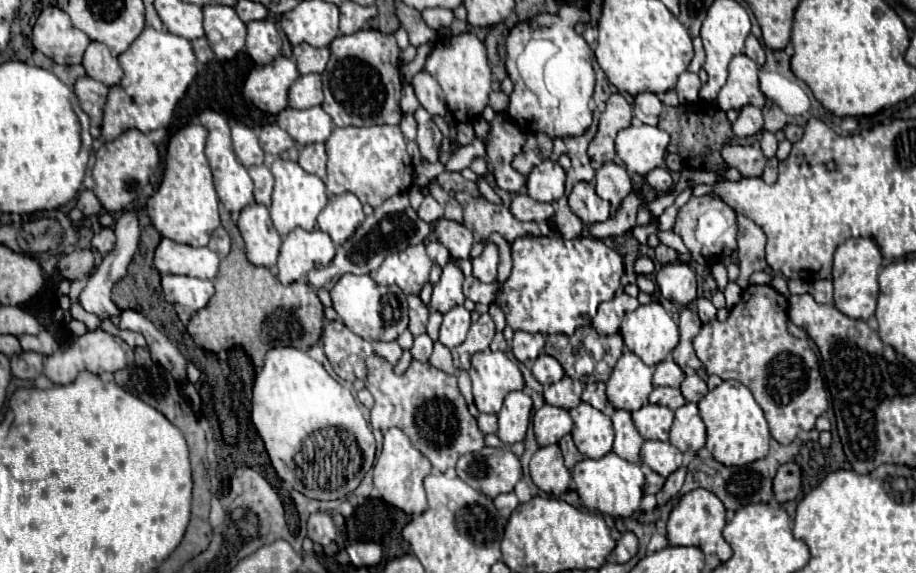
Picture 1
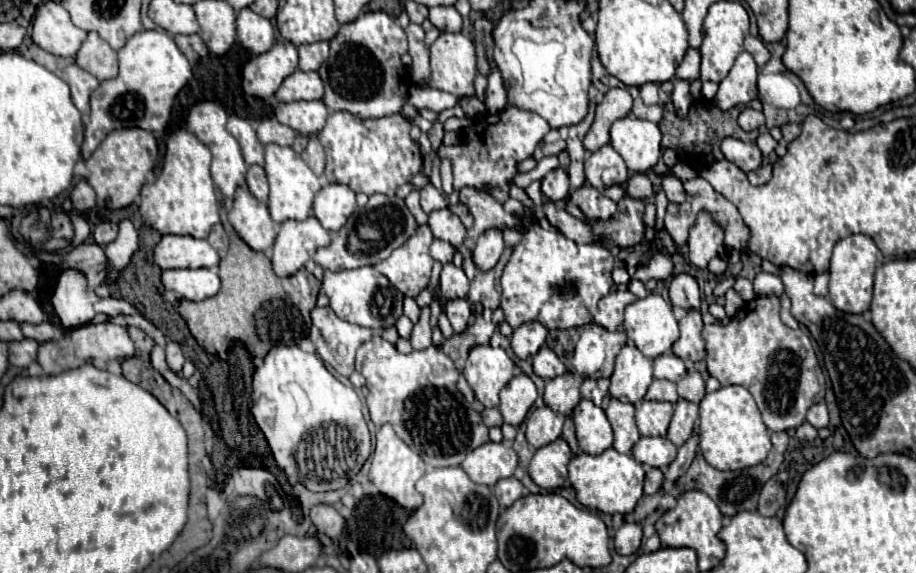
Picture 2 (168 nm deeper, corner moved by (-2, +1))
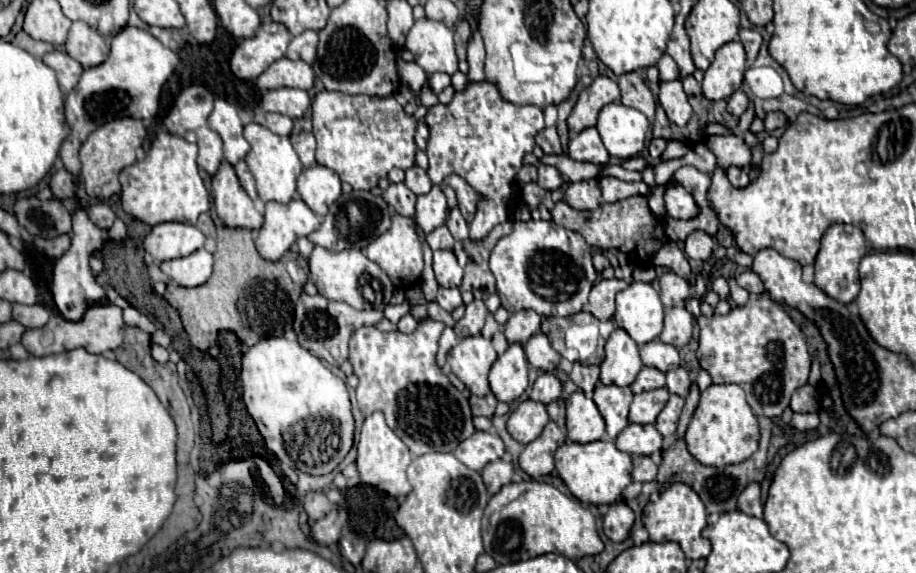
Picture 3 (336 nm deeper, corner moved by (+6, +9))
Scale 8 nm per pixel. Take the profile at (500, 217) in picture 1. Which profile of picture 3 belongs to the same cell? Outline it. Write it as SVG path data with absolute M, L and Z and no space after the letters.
M456 174L444 178L442 186L452 186L452 188L454 188L456 198L458 198L458 208L460 208L460 212L464 214L466 222L472 222L474 212L476 212L476 204L478 204L478 194L466 184L466 180L462 180L462 178L456 176Z

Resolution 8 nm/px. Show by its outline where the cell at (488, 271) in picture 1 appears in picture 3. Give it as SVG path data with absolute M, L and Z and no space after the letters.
M470 82L462 92L454 92L450 104L436 104L428 108L424 122L430 130L426 154L430 160L428 176L434 184L440 182L438 172L458 174L478 194L480 206L470 222L470 238L482 240L488 232L508 220L514 196L520 196L514 184L516 170L534 148L534 136L544 128L544 114L538 106L516 106L498 94L498 88L488 82Z

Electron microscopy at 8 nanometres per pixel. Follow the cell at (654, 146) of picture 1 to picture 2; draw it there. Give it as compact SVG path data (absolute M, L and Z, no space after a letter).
M630 113L612 124L612 148L624 158L632 172L648 172L662 158L662 132L656 124Z

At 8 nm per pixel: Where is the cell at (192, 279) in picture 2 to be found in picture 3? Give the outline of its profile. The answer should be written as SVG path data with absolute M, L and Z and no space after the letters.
M204 248L192 252L190 256L166 260L160 264L160 270L168 274L174 282L186 288L194 288L204 284L212 274L212 254Z

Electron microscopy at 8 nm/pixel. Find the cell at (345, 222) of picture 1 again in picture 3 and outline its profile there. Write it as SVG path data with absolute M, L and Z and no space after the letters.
M312 166L304 168L296 180L296 190L300 198L310 206L312 212L324 216L330 204L340 196L340 178L334 170L326 166Z

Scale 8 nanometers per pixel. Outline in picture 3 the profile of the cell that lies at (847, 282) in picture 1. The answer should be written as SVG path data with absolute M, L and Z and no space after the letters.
M832 224L822 236L822 244L820 244L820 250L818 250L818 256L814 262L814 268L816 268L814 284L838 302L844 302L844 304L852 302L860 292L858 262L864 254L866 254L866 240L864 240L864 234L858 226Z

